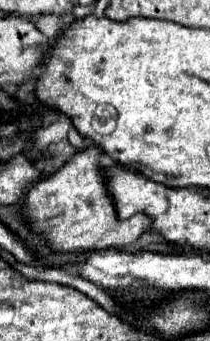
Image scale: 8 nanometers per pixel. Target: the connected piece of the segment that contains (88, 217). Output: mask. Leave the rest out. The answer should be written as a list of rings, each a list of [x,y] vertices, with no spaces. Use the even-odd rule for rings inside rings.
[[[95,145],[77,151],[57,173],[39,181],[27,195],[23,215],[39,231],[53,251],[91,251],[105,247],[123,247],[145,231],[151,229],[151,217],[135,213],[129,219],[119,219],[115,201],[109,195],[107,179],[103,179],[105,167],[101,165],[101,153]]]

